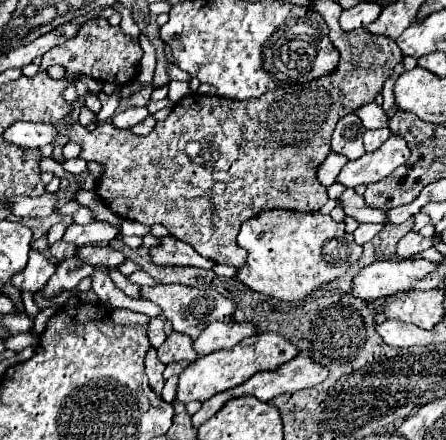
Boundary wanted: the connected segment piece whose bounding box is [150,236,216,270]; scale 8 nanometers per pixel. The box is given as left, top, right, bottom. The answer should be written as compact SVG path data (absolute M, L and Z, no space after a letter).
M164 236L158 246L152 246L150 258L156 266L196 266L204 270L212 270L216 266L216 262L200 256L190 244L172 236Z

